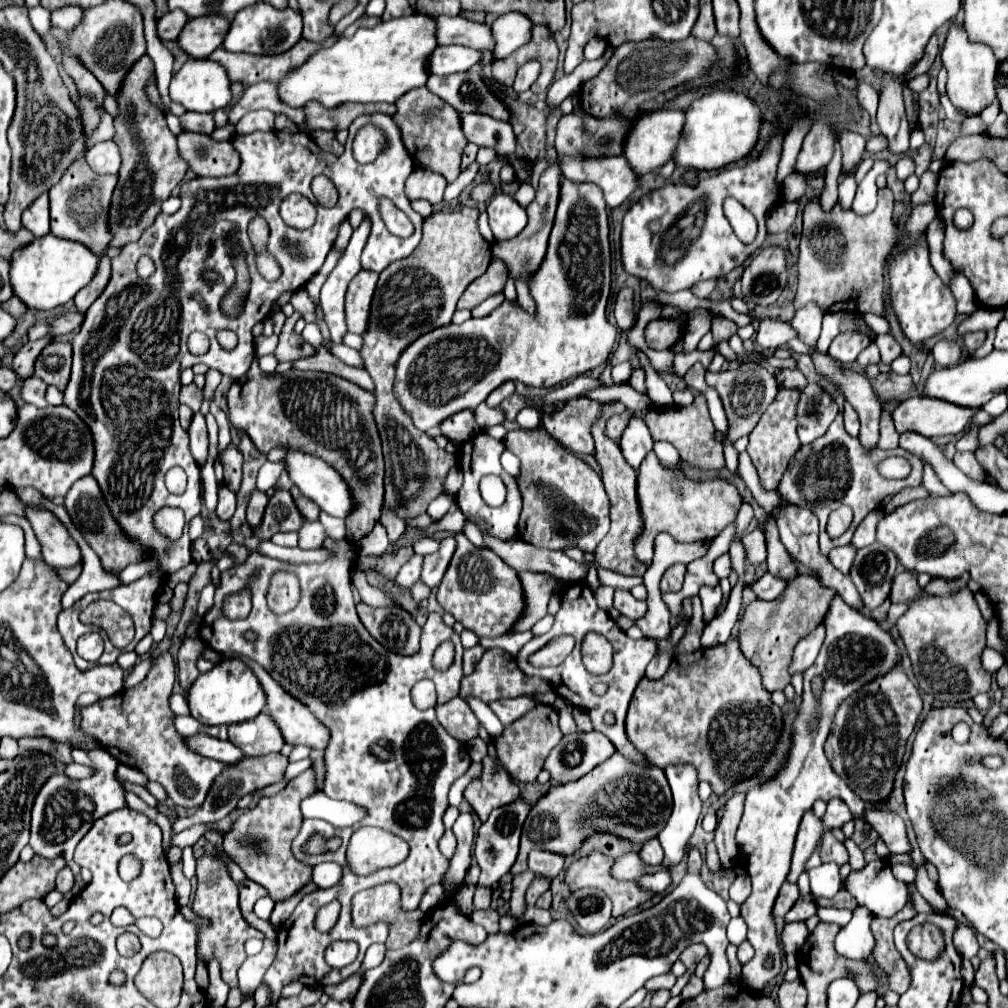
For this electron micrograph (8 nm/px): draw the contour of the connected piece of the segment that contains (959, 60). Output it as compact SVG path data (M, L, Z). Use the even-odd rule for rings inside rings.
M951 22L939 56L941 56L943 68L947 70L947 96L955 108L967 112L969 116L975 116L995 100L993 78L997 74L995 70L997 66L995 66L993 50L987 44L969 42L965 28L957 22Z

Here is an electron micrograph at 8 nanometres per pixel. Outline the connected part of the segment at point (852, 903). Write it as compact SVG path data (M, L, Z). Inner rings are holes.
M841 888L835 898L817 898L817 904L819 906L831 906L831 908L845 908L851 912L857 908L857 900L845 888Z

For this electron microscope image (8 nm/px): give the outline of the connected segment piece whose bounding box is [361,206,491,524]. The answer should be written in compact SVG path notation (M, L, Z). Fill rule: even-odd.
M463 206L453 212L435 212L425 218L421 244L413 254L389 264L381 272L371 304L369 330L363 334L361 354L365 358L365 370L375 382L373 418L385 456L383 506L395 512L405 524L427 512L427 504L433 496L443 494L443 478L447 478L455 460L453 454L439 448L429 434L421 432L413 420L409 420L401 402L393 396L395 362L421 334L447 326L465 288L487 270L491 262L491 246L477 230L477 214L479 210Z

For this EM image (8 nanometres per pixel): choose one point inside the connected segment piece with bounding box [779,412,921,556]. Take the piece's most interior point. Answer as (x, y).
(836, 469)

